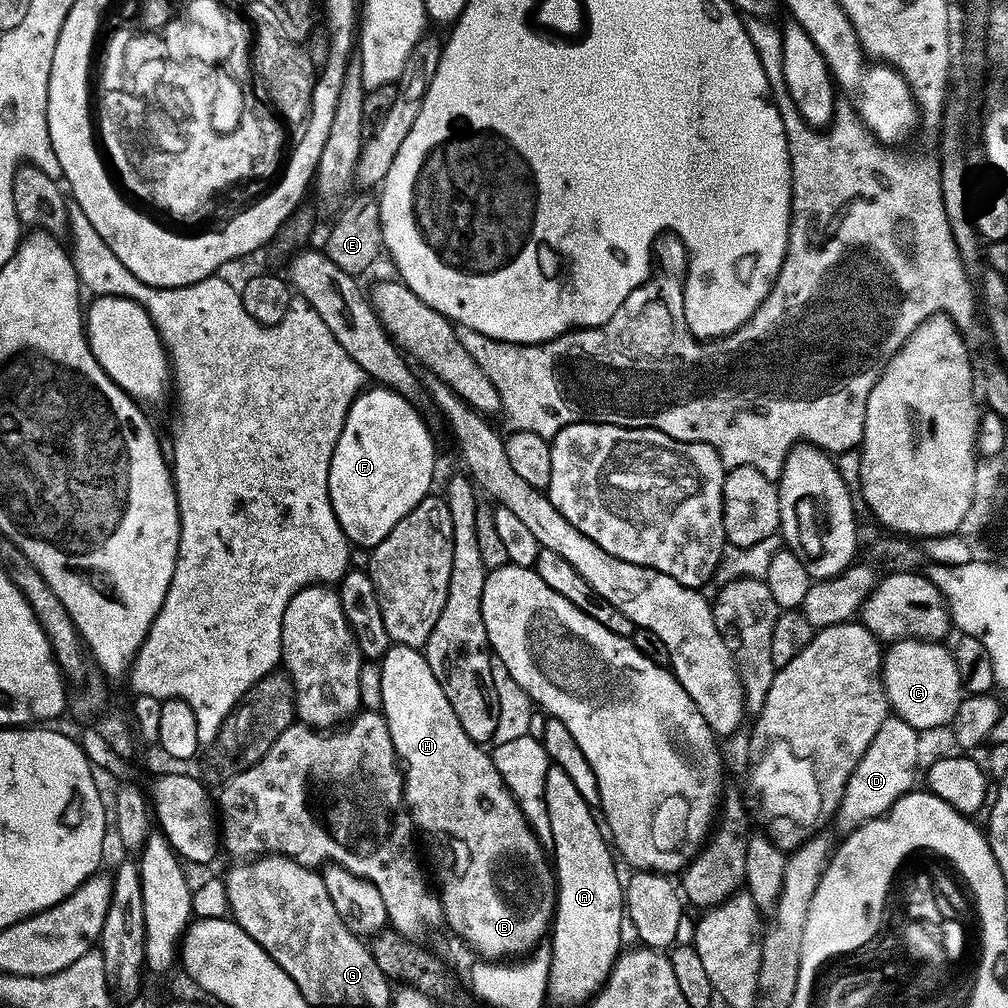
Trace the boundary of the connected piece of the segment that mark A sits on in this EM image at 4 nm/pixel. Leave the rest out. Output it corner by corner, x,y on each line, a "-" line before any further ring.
555,766
549,767
546,774
546,810
550,814
552,831
550,847
553,852
551,855
554,857
556,882
556,907
550,921
552,961
547,995
560,1004
583,1005
595,996
622,951
620,927
625,927
626,924
622,876
620,880
619,874
616,873
616,864
612,861
614,852
606,839
601,821
597,817
597,821
592,817
593,805
588,804
586,798
582,798
582,794
578,794
578,789
574,787
574,781
566,775
566,770

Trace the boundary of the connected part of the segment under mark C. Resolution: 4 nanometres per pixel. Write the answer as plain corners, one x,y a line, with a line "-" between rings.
897,640
892,648
883,653
882,675
884,678
884,693
888,696
891,711
901,716
910,726
917,730
924,728
940,728
951,725
954,714
962,699
962,689
958,678
958,666
954,662
951,651
940,642
930,640

